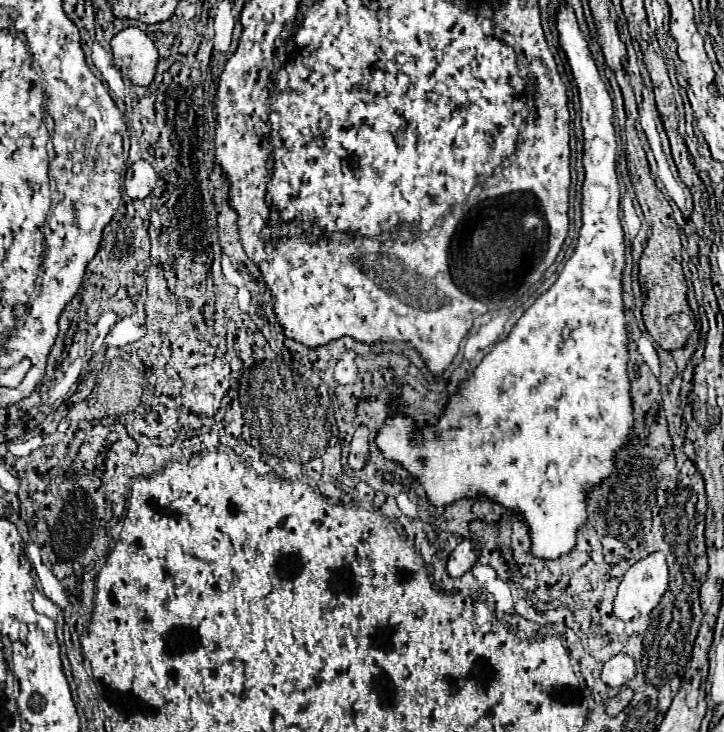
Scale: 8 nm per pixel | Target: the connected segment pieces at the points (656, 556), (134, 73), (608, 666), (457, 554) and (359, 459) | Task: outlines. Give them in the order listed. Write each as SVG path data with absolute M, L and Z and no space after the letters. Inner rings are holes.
M652 552L636 562L622 578L614 598L614 614L620 620L630 620L638 614L648 614L668 588L668 566L662 552Z
M124 28L112 38L114 64L132 84L148 86L158 64L158 50L154 42L138 28ZM128 62L128 64L126 64Z
M620 652L620 654L616 654L616 656L612 656L610 660L604 662L600 678L602 678L602 682L616 688L616 686L626 684L630 678L634 678L634 674L636 674L634 660L628 654Z
M462 540L458 544L458 548L448 558L448 564L446 564L448 574L452 578L458 578L458 576L466 574L476 564L478 554L480 554L480 546L478 546L476 540Z
M360 426L354 432L352 444L350 444L350 456L348 456L348 464L352 470L362 470L370 458L370 450L368 450L368 426Z

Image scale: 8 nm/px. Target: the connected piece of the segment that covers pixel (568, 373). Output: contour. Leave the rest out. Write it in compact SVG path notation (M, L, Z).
M562 8L556 18L560 46L566 52L574 82L580 92L584 130L584 186L582 228L572 258L564 264L558 280L518 320L510 336L484 356L456 396L448 400L446 414L436 426L426 426L418 436L410 418L396 414L386 420L376 444L382 454L400 462L420 480L432 504L450 504L462 496L486 494L510 510L518 510L530 528L532 554L554 560L576 544L576 530L586 522L584 484L594 486L614 470L612 456L632 434L630 382L626 374L626 328L622 314L622 270L624 234L618 208L618 178L614 170L616 136L612 126L612 98L600 80L586 40L578 28L572 8Z

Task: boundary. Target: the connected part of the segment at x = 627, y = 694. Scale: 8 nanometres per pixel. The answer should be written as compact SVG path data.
M622 688L610 702L608 702L608 706L606 706L606 712L610 714L610 716L616 716L616 714L620 714L628 704L630 704L630 700L632 700L632 696L634 696L634 692L630 690L630 688Z

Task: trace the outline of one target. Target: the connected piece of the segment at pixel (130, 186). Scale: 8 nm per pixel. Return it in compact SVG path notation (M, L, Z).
M138 160L132 164L132 174L124 182L126 194L130 198L146 198L152 192L152 188L156 186L156 180L158 180L158 176L156 176L154 168L150 166L150 162Z

